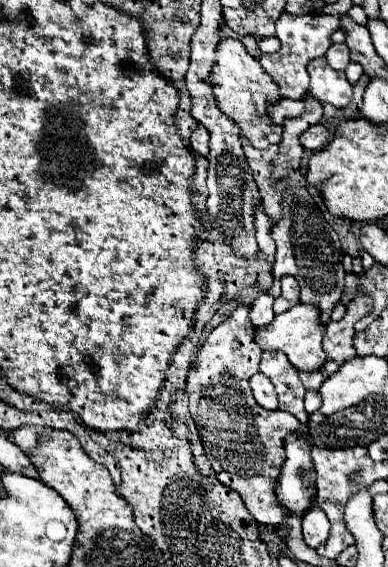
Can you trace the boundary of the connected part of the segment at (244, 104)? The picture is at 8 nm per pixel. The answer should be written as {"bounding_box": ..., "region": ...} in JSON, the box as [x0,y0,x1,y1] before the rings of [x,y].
{"bounding_box":[212,39,282,149],"region":[[[222,39],[216,49],[216,59],[218,63],[212,69],[212,81],[214,81],[214,95],[222,111],[226,111],[226,115],[230,115],[230,119],[238,123],[242,137],[246,137],[256,149],[278,145],[282,139],[282,125],[272,123],[268,115],[268,107],[282,99],[274,79],[270,79],[270,75],[262,71],[258,59],[248,55],[248,51],[238,39]]]}

